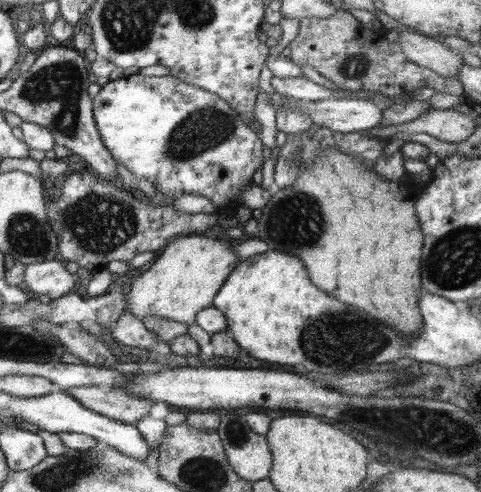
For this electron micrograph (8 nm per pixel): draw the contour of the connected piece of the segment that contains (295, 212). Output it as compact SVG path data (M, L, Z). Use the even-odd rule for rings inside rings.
M323 148L313 162L306 163L299 171L295 184L286 188L273 189L271 199L261 209L262 215L258 219L256 236L260 239L264 238L264 242L269 243L269 248L290 250L290 254L296 254L308 266L308 276L312 278L312 282L316 282L316 286L320 286L320 290L328 290L328 294L336 294L336 298L340 298L340 302L358 306L360 310L368 312L382 324L392 326L392 330L396 330L396 334L416 336L424 326L422 311L419 309L419 296L422 292L422 286L420 286L420 260L423 259L422 238L425 238L425 235L420 227L418 212L415 210L415 198L419 196L420 189L416 188L416 184L412 180L414 177L408 175L408 177L392 182L382 178L375 172L374 166L363 162L362 158L355 158L355 155L347 154L346 151L337 148Z

